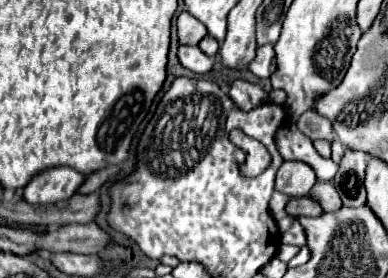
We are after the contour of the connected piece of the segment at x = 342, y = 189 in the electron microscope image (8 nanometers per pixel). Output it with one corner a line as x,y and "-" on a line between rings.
346,148
340,168
334,176
334,184
342,196
344,206
364,206
366,190
364,190
364,172
366,172
366,152

